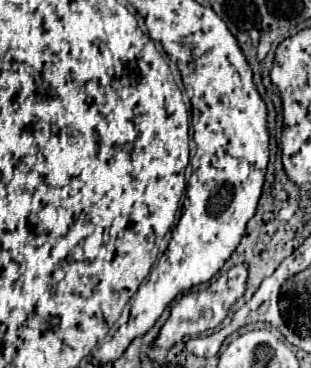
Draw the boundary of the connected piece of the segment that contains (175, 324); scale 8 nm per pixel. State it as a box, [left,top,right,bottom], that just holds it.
[153,264,247,350]

